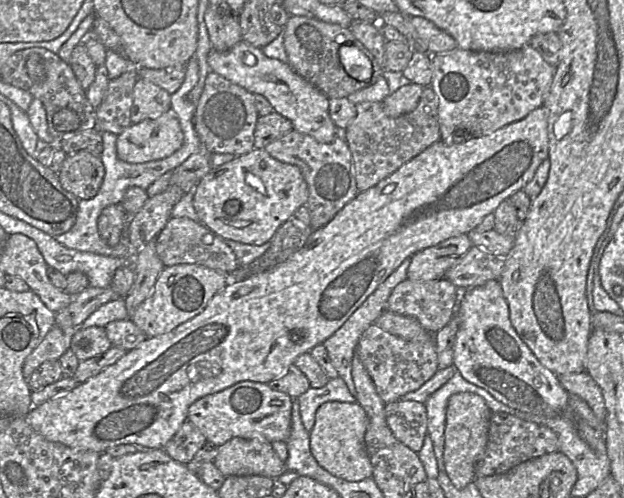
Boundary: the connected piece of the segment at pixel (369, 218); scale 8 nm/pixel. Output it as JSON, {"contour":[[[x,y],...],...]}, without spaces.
{"contour":[[[541,106],[539,108],[536,108],[532,110],[527,116],[525,116],[523,119],[512,122],[494,132],[491,132],[489,134],[476,137],[476,138],[470,138],[467,141],[460,142],[460,143],[454,143],[451,141],[444,141],[439,140],[435,142],[433,145],[431,145],[429,148],[421,152],[419,155],[411,159],[410,161],[403,164],[398,170],[396,170],[394,173],[386,177],[385,179],[381,180],[379,183],[377,183],[375,186],[363,191],[359,192],[358,195],[351,200],[349,203],[347,203],[339,212],[338,214],[324,227],[312,231],[311,236],[307,240],[306,244],[300,248],[298,251],[293,253],[287,260],[284,262],[269,268],[267,270],[264,270],[262,272],[257,272],[255,274],[250,275],[246,279],[234,283],[232,285],[227,285],[225,288],[217,292],[208,302],[207,306],[204,308],[204,310],[191,318],[190,320],[178,325],[176,328],[171,330],[168,333],[150,337],[147,338],[144,342],[139,344],[136,348],[128,351],[125,355],[123,355],[118,361],[116,361],[111,366],[107,367],[103,371],[101,371],[99,374],[87,379],[83,383],[79,384],[76,388],[74,388],[72,391],[68,392],[65,395],[61,395],[55,398],[52,398],[39,406],[32,406],[31,409],[28,411],[28,413],[25,415],[25,420],[28,424],[32,426],[32,428],[41,434],[46,440],[51,442],[57,442],[64,444],[68,447],[74,448],[74,449],[82,449],[82,450],[90,450],[95,451],[98,453],[103,453],[110,447],[120,445],[120,444],[131,444],[139,449],[163,449],[165,445],[168,443],[168,441],[174,436],[174,434],[178,431],[178,429],[182,426],[182,424],[187,421],[187,414],[188,414],[188,408],[189,406],[195,402],[196,400],[210,394],[214,394],[217,392],[220,392],[228,387],[231,387],[237,383],[240,382],[259,382],[259,383],[269,383],[270,381],[279,378],[282,374],[285,373],[285,371],[293,365],[295,359],[300,356],[303,353],[310,352],[316,345],[322,344],[327,338],[329,338],[332,334],[334,334],[342,325],[343,323],[350,317],[350,315],[366,300],[366,298],[373,293],[376,288],[398,267],[400,264],[406,259],[411,258],[415,253],[439,244],[442,241],[447,240],[450,237],[458,236],[461,234],[468,234],[470,231],[475,229],[475,227],[482,221],[482,219],[490,214],[494,213],[495,209],[506,199],[508,199],[512,194],[514,194],[518,190],[523,190],[525,185],[534,177],[534,174],[539,167],[539,165],[546,159],[548,159],[548,145],[549,138],[548,138],[548,110],[546,107]]]}

